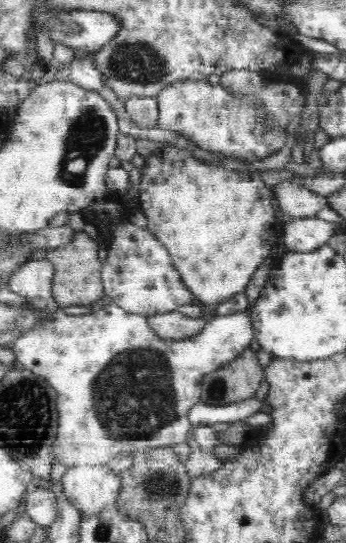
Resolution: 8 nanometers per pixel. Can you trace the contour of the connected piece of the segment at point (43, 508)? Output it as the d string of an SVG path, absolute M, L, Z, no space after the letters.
M42 483L27 494L25 510L38 525L49 526L58 512L56 496Z

